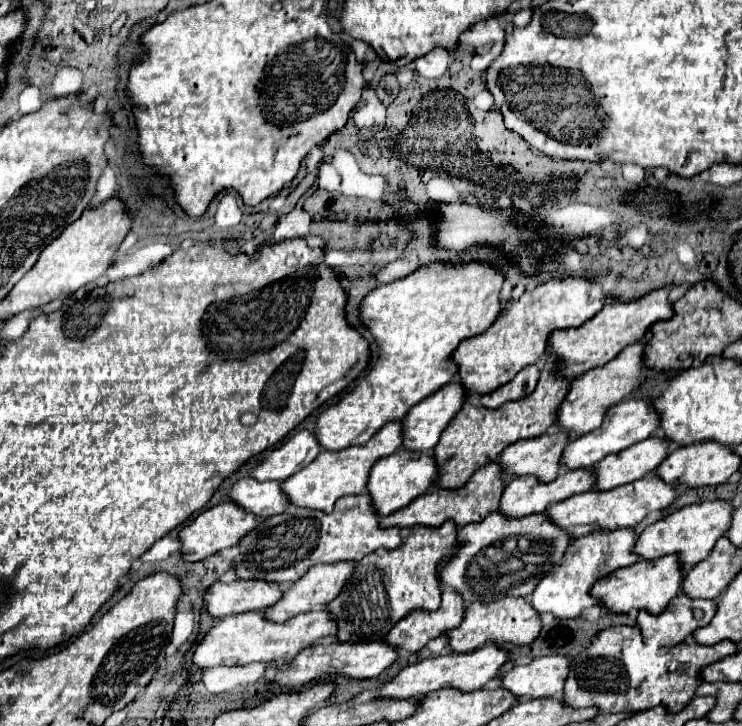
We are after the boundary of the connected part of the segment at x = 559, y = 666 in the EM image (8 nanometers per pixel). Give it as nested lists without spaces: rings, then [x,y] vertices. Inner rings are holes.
[[[565,655],[539,657],[531,665],[515,665],[505,677],[503,687],[523,699],[563,697],[571,659]]]

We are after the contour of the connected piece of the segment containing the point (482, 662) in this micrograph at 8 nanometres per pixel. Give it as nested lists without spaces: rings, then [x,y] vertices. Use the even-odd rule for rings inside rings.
[[[487,645],[483,649],[465,653],[465,655],[445,655],[445,657],[433,657],[433,659],[423,659],[421,663],[409,665],[405,667],[393,681],[389,681],[387,685],[383,685],[381,689],[381,697],[395,697],[395,699],[417,699],[417,697],[425,697],[431,691],[437,689],[445,689],[445,687],[457,687],[461,691],[475,691],[475,689],[483,689],[489,681],[493,681],[499,671],[503,669],[505,663],[509,663],[511,659],[511,651],[503,649],[503,647],[495,647],[495,645]]]

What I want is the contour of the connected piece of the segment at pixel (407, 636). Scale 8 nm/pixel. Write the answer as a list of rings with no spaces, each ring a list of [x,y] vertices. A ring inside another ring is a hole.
[[[447,587],[443,589],[443,601],[437,611],[425,609],[411,611],[399,623],[393,625],[385,641],[415,653],[423,649],[431,639],[443,635],[449,629],[459,627],[463,621],[463,613],[465,613],[463,597],[459,597],[457,591]]]

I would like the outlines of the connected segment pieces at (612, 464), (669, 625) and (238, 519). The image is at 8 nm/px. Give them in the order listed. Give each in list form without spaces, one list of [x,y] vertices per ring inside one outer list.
[[[651,435],[621,453],[607,455],[595,465],[597,489],[607,491],[653,473],[669,455],[669,447],[671,441],[667,441],[667,437]]]
[[[683,593],[671,601],[661,615],[639,611],[637,625],[645,639],[657,641],[659,645],[679,645],[691,637],[697,629],[705,627],[717,613],[715,599],[691,599]]]
[[[227,501],[227,503],[219,503],[207,511],[203,511],[201,515],[197,515],[197,519],[185,527],[181,533],[179,533],[179,539],[183,543],[181,547],[181,553],[183,553],[183,559],[185,561],[203,561],[215,553],[219,553],[221,549],[227,549],[227,547],[233,547],[237,545],[247,533],[251,533],[257,525],[261,525],[265,519],[263,517],[257,517],[253,515],[251,511],[245,511],[243,507],[235,505],[233,501]]]

